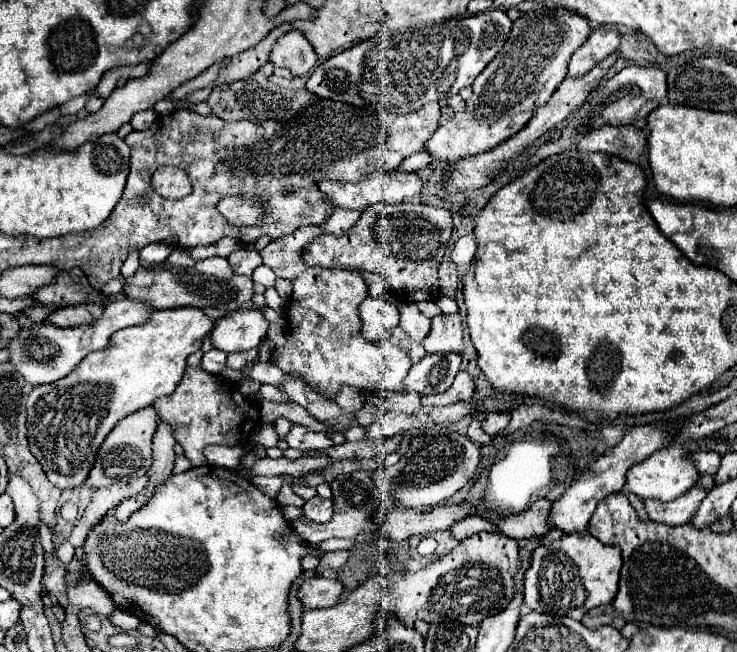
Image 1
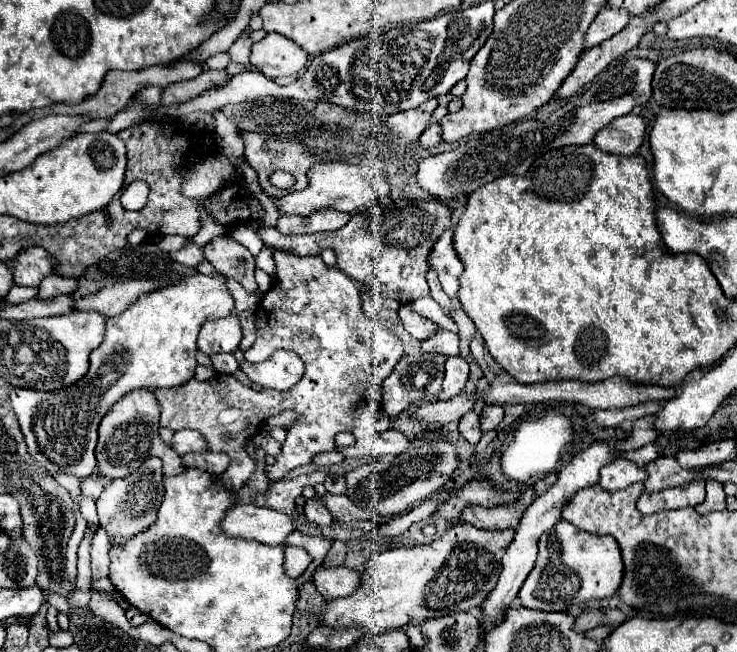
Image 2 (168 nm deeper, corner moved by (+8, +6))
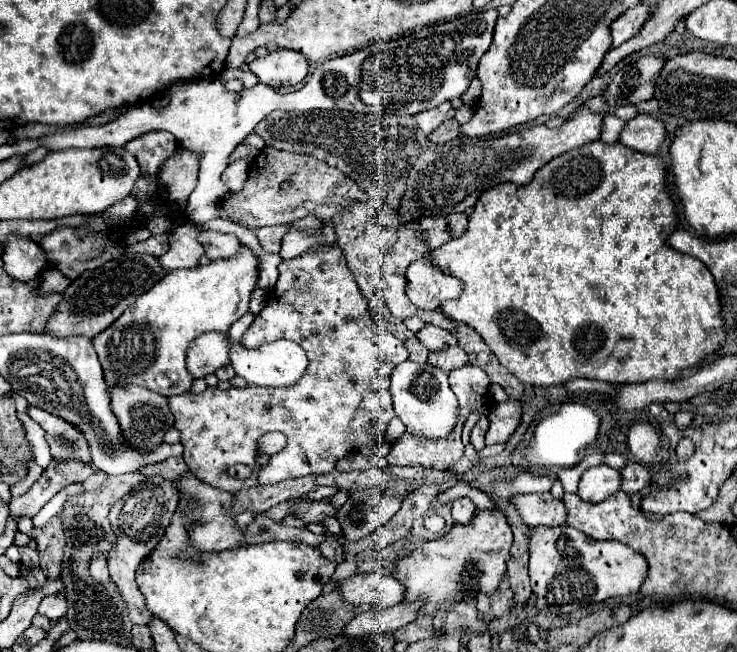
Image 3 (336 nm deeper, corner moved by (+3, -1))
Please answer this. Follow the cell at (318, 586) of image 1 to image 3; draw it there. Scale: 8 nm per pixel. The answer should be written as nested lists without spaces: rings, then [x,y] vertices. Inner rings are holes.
[[[381,572],[355,574],[351,578],[339,580],[337,590],[341,592],[341,598],[353,606],[381,604],[381,608],[389,608],[403,600],[403,584]]]

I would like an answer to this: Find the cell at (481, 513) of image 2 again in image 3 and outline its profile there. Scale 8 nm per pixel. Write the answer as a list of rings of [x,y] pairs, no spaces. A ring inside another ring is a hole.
[[[459,498],[451,504],[451,512],[453,512],[455,524],[469,524],[477,514],[477,508],[469,498]]]

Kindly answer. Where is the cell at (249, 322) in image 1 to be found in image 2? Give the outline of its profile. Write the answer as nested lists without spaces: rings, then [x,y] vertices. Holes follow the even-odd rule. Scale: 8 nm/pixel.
[[[228,315],[224,319],[208,321],[198,335],[198,351],[204,355],[214,353],[234,353],[242,339],[240,319],[236,315]]]

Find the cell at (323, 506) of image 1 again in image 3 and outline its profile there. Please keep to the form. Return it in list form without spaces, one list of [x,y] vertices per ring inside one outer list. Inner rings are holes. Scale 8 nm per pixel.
[[[325,532],[325,542],[319,546],[319,550],[323,552],[323,556],[327,556],[329,560],[335,560],[335,562],[343,562],[343,554],[339,554],[339,548],[341,544],[337,542],[337,538],[331,534],[331,532]]]

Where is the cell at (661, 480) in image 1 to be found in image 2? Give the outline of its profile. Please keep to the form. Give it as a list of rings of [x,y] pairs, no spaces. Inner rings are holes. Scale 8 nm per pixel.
[[[618,459],[600,469],[598,485],[606,491],[620,491],[632,483],[644,481],[644,477],[646,477],[644,467],[640,467],[632,461],[626,461],[626,459]]]

